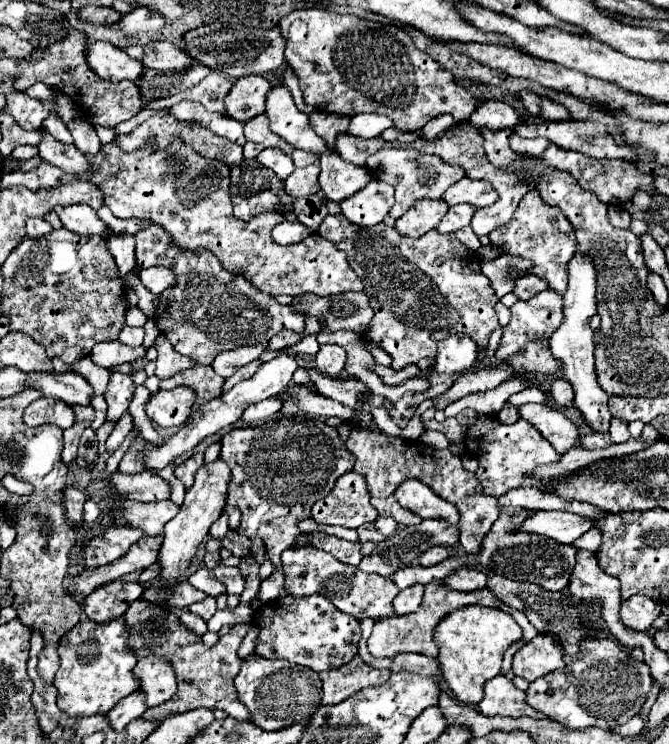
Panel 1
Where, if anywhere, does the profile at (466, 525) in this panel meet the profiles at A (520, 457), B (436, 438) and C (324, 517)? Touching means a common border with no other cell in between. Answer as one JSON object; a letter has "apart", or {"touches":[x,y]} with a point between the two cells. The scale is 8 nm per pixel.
{"A":{"touches":[483,488]},"B":{"touches":[432,446]},"C":{"touches":[359,475]}}

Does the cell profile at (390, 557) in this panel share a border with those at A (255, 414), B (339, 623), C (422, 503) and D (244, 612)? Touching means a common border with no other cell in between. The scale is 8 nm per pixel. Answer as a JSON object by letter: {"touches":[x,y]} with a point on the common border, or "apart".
{"A":"apart","B":"apart","C":{"touches":[442,518]},"D":"apart"}

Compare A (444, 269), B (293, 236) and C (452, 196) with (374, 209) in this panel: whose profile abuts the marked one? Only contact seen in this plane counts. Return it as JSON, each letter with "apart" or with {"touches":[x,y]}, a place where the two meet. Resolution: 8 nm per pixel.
{"A":{"touches":[358,224]},"B":"apart","C":"apart"}

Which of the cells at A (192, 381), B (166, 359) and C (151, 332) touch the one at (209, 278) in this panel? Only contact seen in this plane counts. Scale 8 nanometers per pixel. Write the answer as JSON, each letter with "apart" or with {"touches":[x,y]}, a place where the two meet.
{"A":{"touches":[202,364]},"B":{"touches":[177,350]},"C":{"touches":[157,325]}}

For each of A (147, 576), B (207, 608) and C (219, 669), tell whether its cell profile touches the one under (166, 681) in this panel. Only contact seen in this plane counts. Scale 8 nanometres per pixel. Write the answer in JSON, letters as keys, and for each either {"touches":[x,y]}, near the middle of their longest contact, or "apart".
{"A":"apart","B":"apart","C":{"touches":[174,672]}}

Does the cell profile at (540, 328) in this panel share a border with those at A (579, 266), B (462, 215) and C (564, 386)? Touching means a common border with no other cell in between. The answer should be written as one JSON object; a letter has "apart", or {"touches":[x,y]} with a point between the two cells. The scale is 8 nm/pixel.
{"A":{"touches":[562,317]},"B":"apart","C":"apart"}

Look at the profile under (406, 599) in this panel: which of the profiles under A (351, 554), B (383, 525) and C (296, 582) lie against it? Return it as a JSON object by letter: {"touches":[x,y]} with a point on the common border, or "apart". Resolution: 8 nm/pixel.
{"A":"apart","B":"apart","C":{"touches":[393,600]}}

